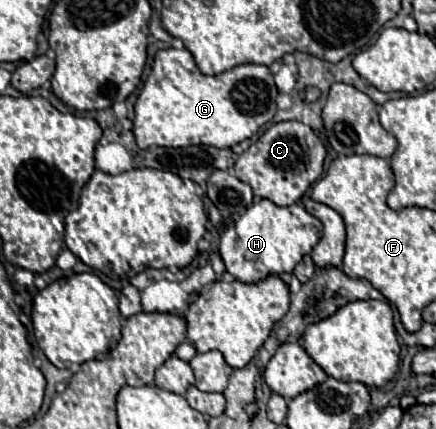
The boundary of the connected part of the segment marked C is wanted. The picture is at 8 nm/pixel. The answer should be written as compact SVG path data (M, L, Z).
M297 120L277 122L237 158L233 172L241 182L253 188L255 196L267 198L277 206L291 206L307 192L313 182L321 178L325 156L327 148L311 130L311 126Z

